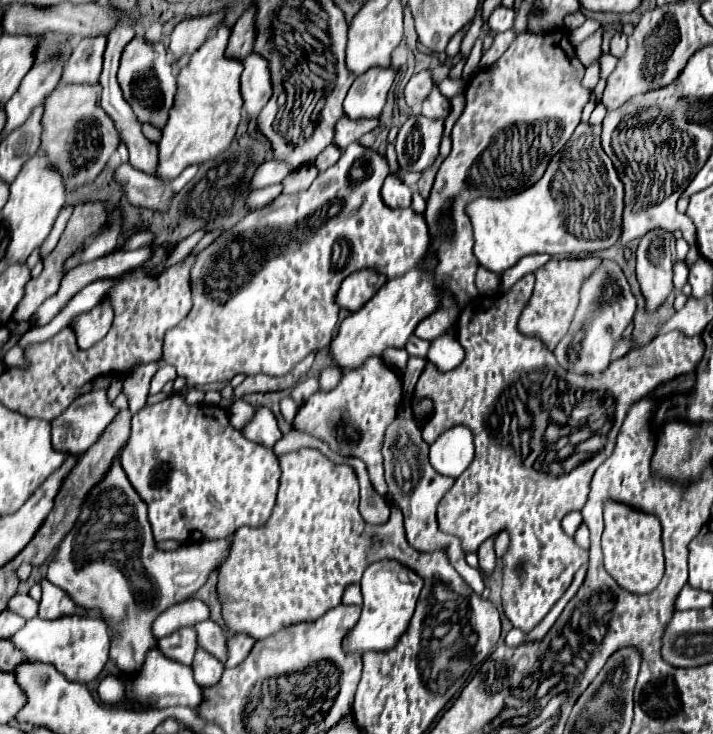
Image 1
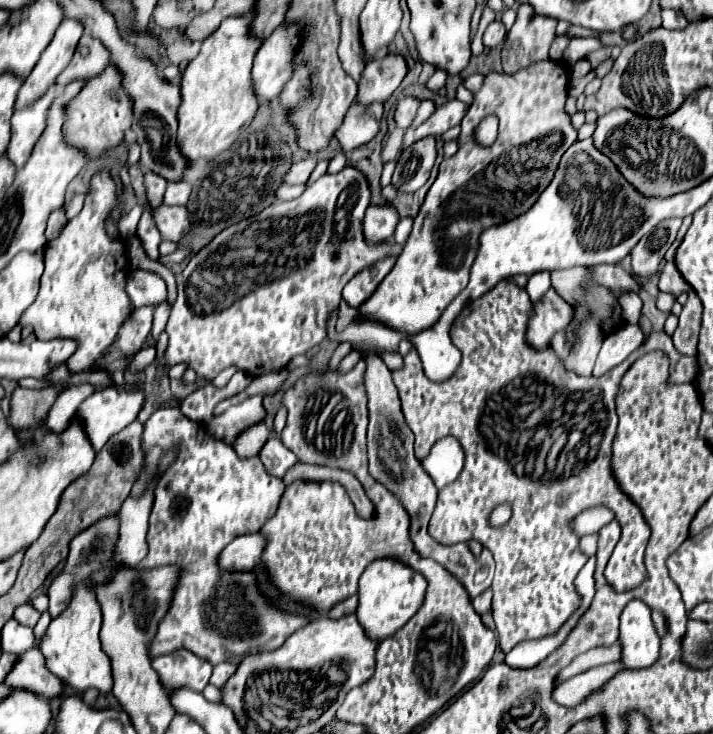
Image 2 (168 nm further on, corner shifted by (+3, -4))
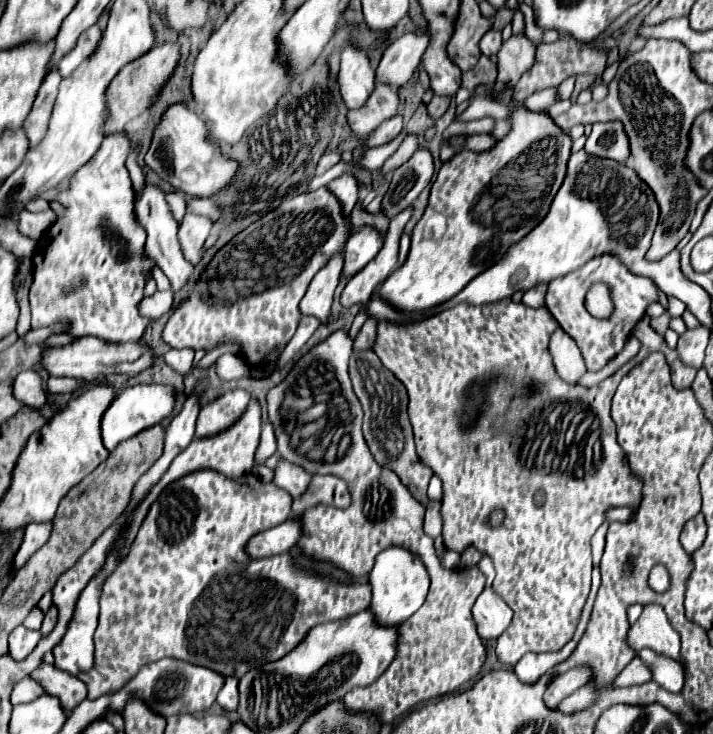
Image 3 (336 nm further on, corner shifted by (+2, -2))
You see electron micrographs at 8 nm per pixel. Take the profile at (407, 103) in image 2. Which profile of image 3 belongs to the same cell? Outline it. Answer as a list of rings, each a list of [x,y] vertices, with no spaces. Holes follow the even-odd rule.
[[[396,114],[396,116],[392,116],[388,122],[382,122],[382,124],[366,138],[366,144],[368,144],[370,148],[380,146],[380,144],[386,144],[386,142],[390,142],[392,138],[396,138],[396,136],[402,132],[402,128],[404,128],[404,116],[402,116],[402,114]]]

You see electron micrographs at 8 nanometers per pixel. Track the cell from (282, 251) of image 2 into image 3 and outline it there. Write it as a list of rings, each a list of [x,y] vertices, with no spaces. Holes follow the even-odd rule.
[[[328,188],[306,192],[302,198],[306,202],[302,210],[298,210],[298,196],[284,200],[276,210],[252,222],[214,254],[200,278],[190,282],[188,298],[172,310],[162,332],[166,344],[172,348],[192,348],[206,352],[212,352],[222,344],[234,344],[238,346],[238,354],[246,358],[244,362],[252,370],[260,370],[264,366],[264,358],[270,352],[282,350],[292,340],[302,320],[298,304],[304,298],[308,284],[338,250],[344,250],[344,242],[348,242],[352,232],[350,222],[342,212],[340,200]]]

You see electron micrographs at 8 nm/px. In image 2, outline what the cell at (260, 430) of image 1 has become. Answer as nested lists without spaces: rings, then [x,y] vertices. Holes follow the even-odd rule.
[[[269,438],[269,440],[267,440],[267,444],[263,446],[259,458],[261,458],[263,466],[267,468],[267,472],[269,472],[271,476],[275,476],[275,478],[283,478],[285,472],[287,472],[289,468],[293,468],[293,464],[297,462],[295,454],[289,452],[289,450],[283,446],[283,442],[281,442],[281,440],[275,440],[275,438]]]

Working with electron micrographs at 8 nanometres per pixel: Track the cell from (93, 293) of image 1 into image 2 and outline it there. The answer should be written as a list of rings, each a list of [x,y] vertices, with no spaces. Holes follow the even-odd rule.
[[[139,268],[127,278],[127,294],[135,308],[159,306],[167,298],[167,286],[153,272]]]

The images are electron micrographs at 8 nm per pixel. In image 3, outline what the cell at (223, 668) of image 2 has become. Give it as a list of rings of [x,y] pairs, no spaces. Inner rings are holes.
[[[236,676],[224,678],[224,686],[222,686],[216,702],[228,710],[236,710],[236,706],[238,706],[238,678]]]

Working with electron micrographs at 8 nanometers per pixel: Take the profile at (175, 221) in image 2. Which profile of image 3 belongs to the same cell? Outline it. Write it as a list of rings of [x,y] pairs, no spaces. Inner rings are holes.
[[[184,214],[178,226],[178,238],[182,244],[182,252],[190,264],[196,264],[202,258],[202,244],[208,238],[212,228],[212,220],[198,214]]]

